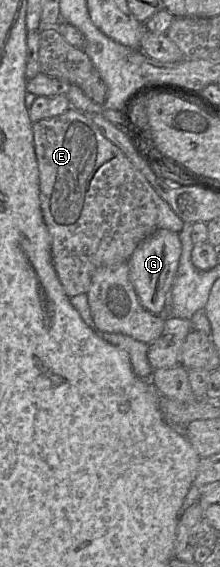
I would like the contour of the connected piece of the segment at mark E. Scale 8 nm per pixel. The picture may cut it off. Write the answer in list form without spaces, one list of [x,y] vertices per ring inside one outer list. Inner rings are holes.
[[[69,108],[63,114],[32,124],[39,168],[44,222],[51,237],[54,268],[69,297],[87,294],[96,270],[128,262],[137,245],[160,229],[179,233],[184,221],[153,189],[127,156],[92,122],[90,115]]]

